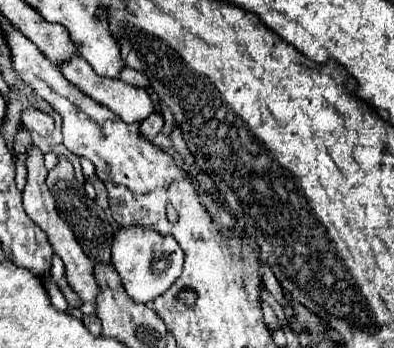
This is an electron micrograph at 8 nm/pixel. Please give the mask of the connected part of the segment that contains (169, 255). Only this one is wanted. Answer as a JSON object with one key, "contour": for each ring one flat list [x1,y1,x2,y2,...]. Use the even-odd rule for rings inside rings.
{"contour":[[121,227,113,235,111,247,113,267,119,271,125,291,133,301,151,303,155,297,163,295,181,275,183,271,183,251,177,241,169,235,161,235,151,227]]}

